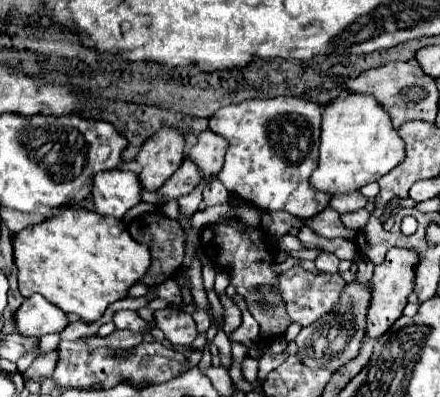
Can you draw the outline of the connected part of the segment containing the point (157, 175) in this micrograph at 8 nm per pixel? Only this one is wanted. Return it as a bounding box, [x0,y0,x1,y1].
[136,127,184,191]

